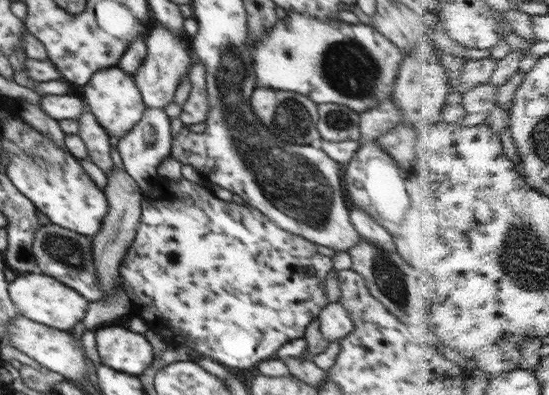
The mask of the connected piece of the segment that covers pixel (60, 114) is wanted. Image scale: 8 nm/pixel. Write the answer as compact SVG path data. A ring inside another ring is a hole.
M75 92L65 95L44 95L40 99L40 108L53 119L76 119L89 111L89 106Z

